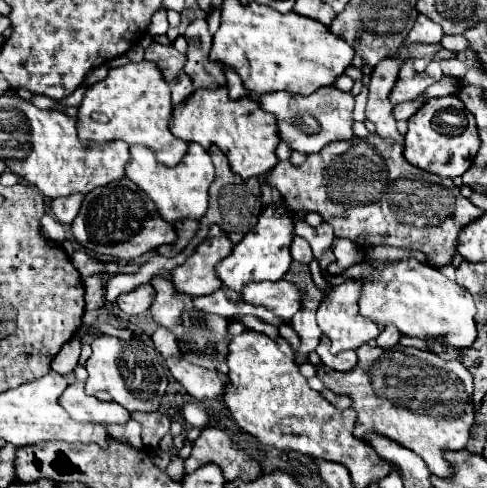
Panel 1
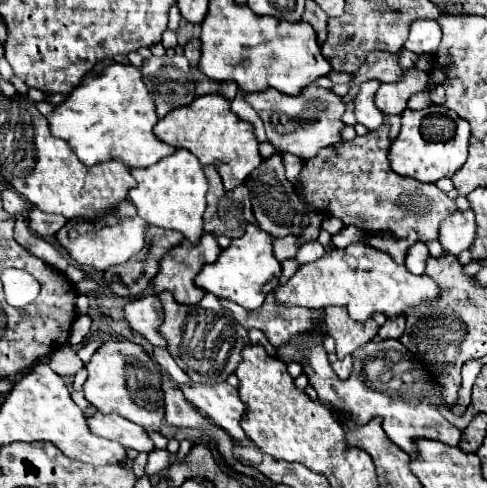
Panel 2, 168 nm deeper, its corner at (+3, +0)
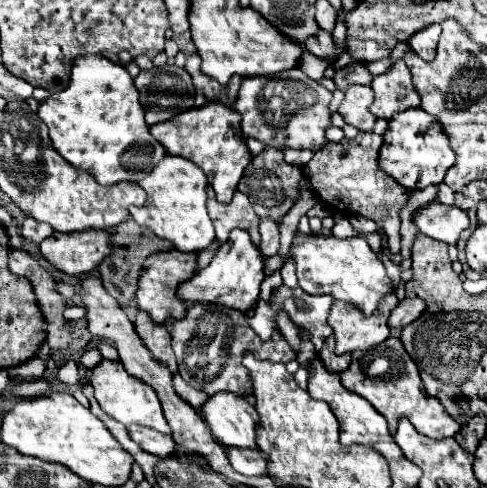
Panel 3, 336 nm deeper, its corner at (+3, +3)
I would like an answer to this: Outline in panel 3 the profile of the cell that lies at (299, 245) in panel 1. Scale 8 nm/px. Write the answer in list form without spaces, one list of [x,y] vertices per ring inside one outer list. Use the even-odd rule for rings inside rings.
[[[260,218],[260,236],[262,236],[262,242],[260,242],[260,252],[270,258],[278,252],[278,246],[280,246],[280,232],[278,232],[278,224],[272,220],[272,218]]]

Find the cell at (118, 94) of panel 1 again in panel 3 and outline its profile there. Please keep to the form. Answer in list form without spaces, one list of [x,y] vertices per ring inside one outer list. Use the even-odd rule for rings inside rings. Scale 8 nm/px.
[[[82,54],[74,60],[68,86],[42,100],[38,116],[48,126],[54,150],[78,170],[92,174],[102,186],[140,182],[166,156],[144,122],[144,108],[134,80],[124,66],[98,54]]]

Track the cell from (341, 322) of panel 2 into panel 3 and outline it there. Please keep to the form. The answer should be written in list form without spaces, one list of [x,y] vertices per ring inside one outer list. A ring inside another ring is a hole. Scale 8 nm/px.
[[[386,294],[374,314],[366,316],[358,308],[336,300],[328,318],[328,324],[332,326],[336,336],[336,354],[370,350],[372,346],[384,342],[390,336],[388,316],[396,304],[396,294]]]

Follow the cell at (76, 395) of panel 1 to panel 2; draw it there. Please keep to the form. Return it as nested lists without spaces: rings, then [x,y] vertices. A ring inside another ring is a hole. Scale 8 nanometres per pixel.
[[[96,411],[94,415],[86,417],[88,427],[94,435],[106,437],[106,439],[114,439],[120,445],[124,445],[126,449],[136,449],[136,451],[152,451],[154,445],[146,433],[144,427],[120,417],[118,413],[102,413]]]

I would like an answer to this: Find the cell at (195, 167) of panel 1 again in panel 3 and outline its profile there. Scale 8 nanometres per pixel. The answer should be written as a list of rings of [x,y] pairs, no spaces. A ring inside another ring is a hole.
[[[164,156],[164,160],[140,182],[148,200],[142,208],[132,208],[132,218],[158,238],[174,244],[180,252],[202,252],[216,242],[214,226],[206,210],[206,174],[180,156]]]

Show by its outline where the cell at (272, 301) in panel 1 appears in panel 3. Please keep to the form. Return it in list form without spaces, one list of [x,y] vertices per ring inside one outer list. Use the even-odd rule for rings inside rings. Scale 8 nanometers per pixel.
[[[332,234],[310,236],[302,244],[292,244],[292,262],[296,264],[298,286],[308,294],[330,294],[336,300],[348,302],[366,314],[372,314],[380,298],[388,292],[390,280],[386,276],[384,264],[376,258],[366,238],[336,238]]]

